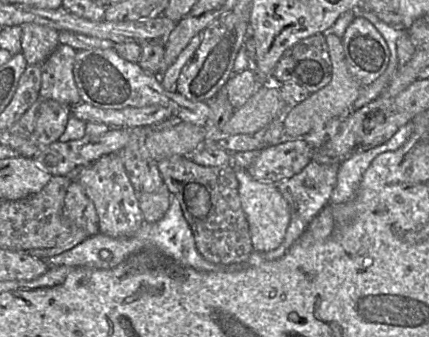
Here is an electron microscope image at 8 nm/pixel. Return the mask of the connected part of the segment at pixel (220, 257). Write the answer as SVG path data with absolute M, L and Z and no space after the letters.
M174 155L158 163L166 190L179 202L201 256L210 263L237 265L246 261L253 251L249 224L239 197L239 182L233 166L208 167L196 164L190 156Z

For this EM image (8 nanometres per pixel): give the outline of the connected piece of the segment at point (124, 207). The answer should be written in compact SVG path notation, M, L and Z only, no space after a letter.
M122 150L101 156L79 174L74 182L79 183L93 202L98 215L98 233L113 238L133 235L144 221L139 194L133 187L122 159Z

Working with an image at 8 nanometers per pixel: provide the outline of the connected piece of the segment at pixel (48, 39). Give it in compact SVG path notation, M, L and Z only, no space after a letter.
M24 23L21 32L21 53L28 66L43 63L60 44L59 32L45 25Z

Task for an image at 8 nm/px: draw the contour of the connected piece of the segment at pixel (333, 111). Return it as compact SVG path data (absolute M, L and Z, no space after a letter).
M326 32L324 33L326 36L326 42L327 42L327 46L328 46L328 50L329 50L329 57L330 57L330 62L331 62L331 81L329 82L328 85L326 85L323 89L319 90L316 93L311 94L305 101L303 101L302 103L290 108L288 110L288 113L286 114L285 118L284 118L284 122L283 122L283 132L282 132L282 142L286 142L286 141L290 141L290 140L295 140L295 139L301 139L305 134L308 134L310 132L312 132L314 129L320 129L321 127L323 127L326 123L328 123L329 121L331 121L332 119L336 119L336 118L340 118L345 116L346 114L350 114L355 110L359 110L364 108L366 105L368 105L369 103L363 105L362 107L358 108L358 109L354 109L353 108L353 103L358 99L363 86L361 86L350 74L348 68L347 68L347 64L346 64L346 60L345 60L345 54L344 54L344 49L343 49L343 45L342 45L342 39L337 37L336 35L330 33L330 32Z

